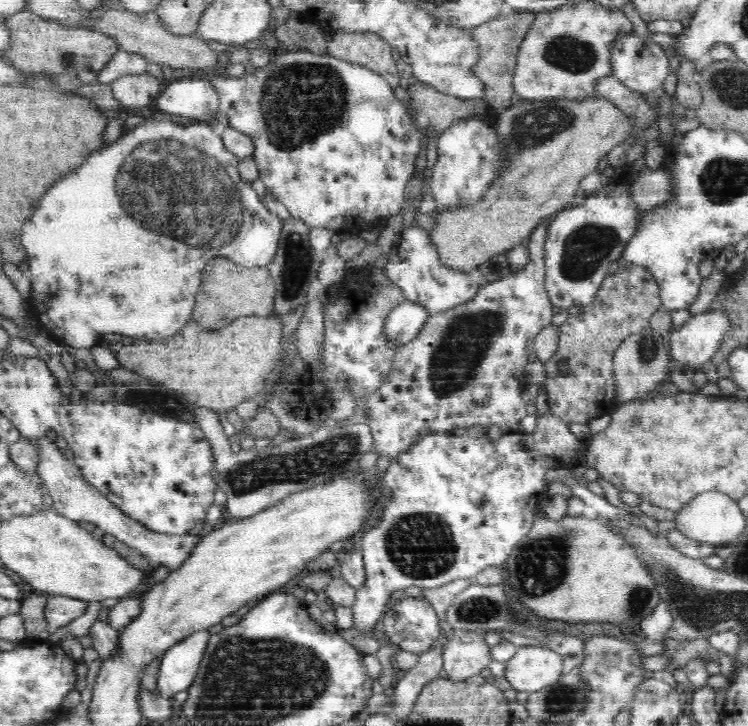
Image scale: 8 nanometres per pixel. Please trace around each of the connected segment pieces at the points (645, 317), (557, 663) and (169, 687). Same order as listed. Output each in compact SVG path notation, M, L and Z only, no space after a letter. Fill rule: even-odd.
M626 264L612 271L602 286L596 291L595 299L584 305L582 311L577 315L569 315L566 321L559 326L559 343L554 356L544 363L546 380L545 390L548 395L547 404L550 414L562 417L568 426L572 423L589 424L600 416L609 415L615 409L615 387L614 387L614 353L621 341L630 333L640 333L642 329L648 328L650 318L662 304L660 287L656 279L649 274L648 270L636 264ZM566 360L569 371L566 376L558 372L558 364Z
M521 646L507 662L504 678L517 691L533 693L563 675L563 658L542 646Z
M198 629L166 650L157 673L157 687L164 698L172 698L190 687L199 671L210 635L208 629Z

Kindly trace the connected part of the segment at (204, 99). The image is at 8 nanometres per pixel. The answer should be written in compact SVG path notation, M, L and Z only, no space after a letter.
M182 78L166 81L167 87L156 99L160 115L200 123L212 122L210 118L219 111L219 96L209 80Z

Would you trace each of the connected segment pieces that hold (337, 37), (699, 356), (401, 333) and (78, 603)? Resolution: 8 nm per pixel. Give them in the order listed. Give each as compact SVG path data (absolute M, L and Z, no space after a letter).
M334 32L327 44L327 54L380 74L393 89L399 86L401 78L392 59L392 47L380 35Z
M704 311L692 315L678 329L667 335L669 354L685 365L687 371L708 362L720 348L724 334L729 330L729 320L724 314Z
M408 300L403 301L393 308L384 320L386 339L396 341L398 346L406 344L424 328L430 315L422 305Z
M49 595L44 607L44 618L49 630L66 626L86 610L86 600L76 600L67 596Z

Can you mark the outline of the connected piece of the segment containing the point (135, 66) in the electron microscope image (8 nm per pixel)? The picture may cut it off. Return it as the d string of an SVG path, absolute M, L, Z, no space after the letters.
M119 49L105 68L97 74L97 81L102 86L109 86L114 80L127 75L142 75L146 73L146 59L142 55L124 52Z

